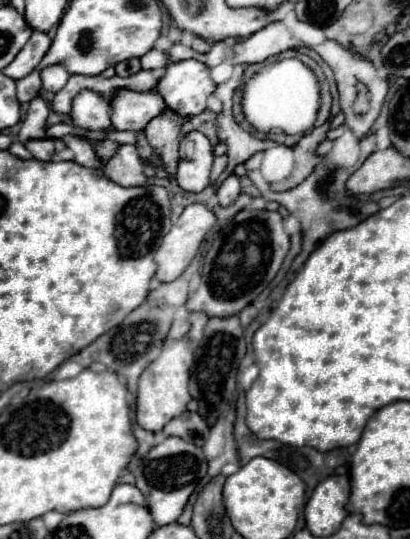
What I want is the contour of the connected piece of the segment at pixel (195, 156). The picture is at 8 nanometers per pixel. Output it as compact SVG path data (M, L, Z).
M190 132L180 140L180 164L176 172L178 186L186 192L202 192L210 180L212 144L202 132Z

